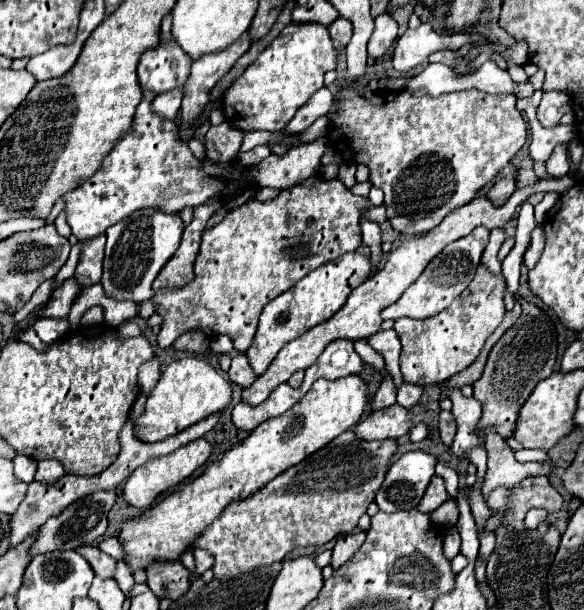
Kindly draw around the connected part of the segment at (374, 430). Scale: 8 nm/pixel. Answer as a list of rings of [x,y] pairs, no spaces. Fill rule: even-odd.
[[[399,404],[377,410],[355,426],[355,436],[359,440],[385,440],[399,438],[413,426],[413,414]]]

